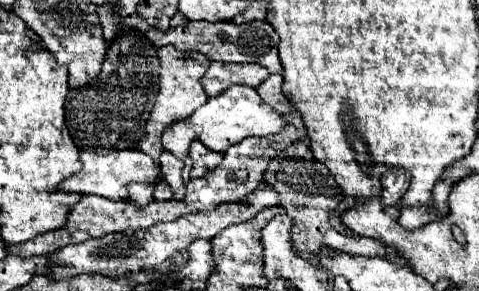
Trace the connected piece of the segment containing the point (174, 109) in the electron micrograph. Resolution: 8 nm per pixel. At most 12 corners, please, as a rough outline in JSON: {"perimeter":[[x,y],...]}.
{"perimeter":[[159,49],[161,89],[137,143],[155,161],[161,133],[207,101],[209,57]]}

